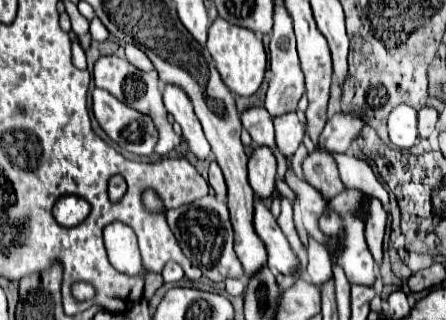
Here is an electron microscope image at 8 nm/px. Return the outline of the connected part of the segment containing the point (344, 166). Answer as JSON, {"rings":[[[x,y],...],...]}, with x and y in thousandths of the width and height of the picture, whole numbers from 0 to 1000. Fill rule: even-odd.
{"rings":[[[776,478],[744,481],[758,519],[758,534],[767,569],[776,588],[803,588],[821,594],[821,606],[843,613],[857,625],[861,644],[870,644],[870,594],[852,575],[852,563],[839,550],[834,525],[798,488]]]}

